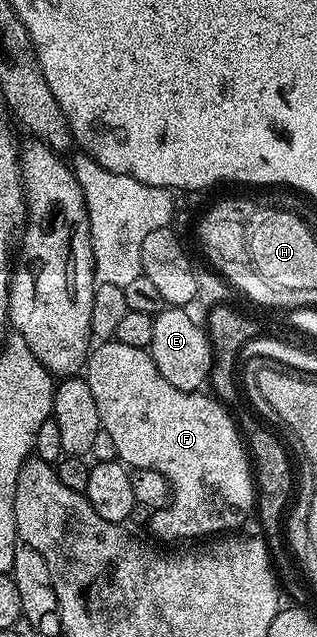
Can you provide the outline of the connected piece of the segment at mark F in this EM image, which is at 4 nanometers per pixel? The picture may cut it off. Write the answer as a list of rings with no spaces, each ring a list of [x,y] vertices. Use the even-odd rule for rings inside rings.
[[[101,341],[90,350],[89,357],[85,361],[83,368],[83,378],[86,385],[91,389],[91,397],[95,397],[95,409],[99,409],[101,418],[101,429],[109,434],[111,441],[115,441],[117,450],[117,459],[128,465],[130,468],[142,467],[143,469],[155,469],[155,473],[163,473],[163,477],[169,482],[171,498],[168,507],[161,508],[160,511],[154,511],[148,516],[149,527],[153,530],[152,538],[166,539],[166,544],[173,545],[176,539],[185,539],[181,541],[201,541],[206,537],[217,537],[222,533],[233,533],[237,526],[244,521],[255,507],[255,480],[253,477],[253,468],[251,466],[251,456],[247,450],[247,444],[243,438],[242,432],[233,424],[233,419],[229,416],[230,408],[225,403],[218,401],[212,394],[202,393],[201,391],[184,391],[175,389],[163,373],[155,365],[155,361],[150,357],[148,350],[144,347],[135,345],[123,345],[116,341]]]

